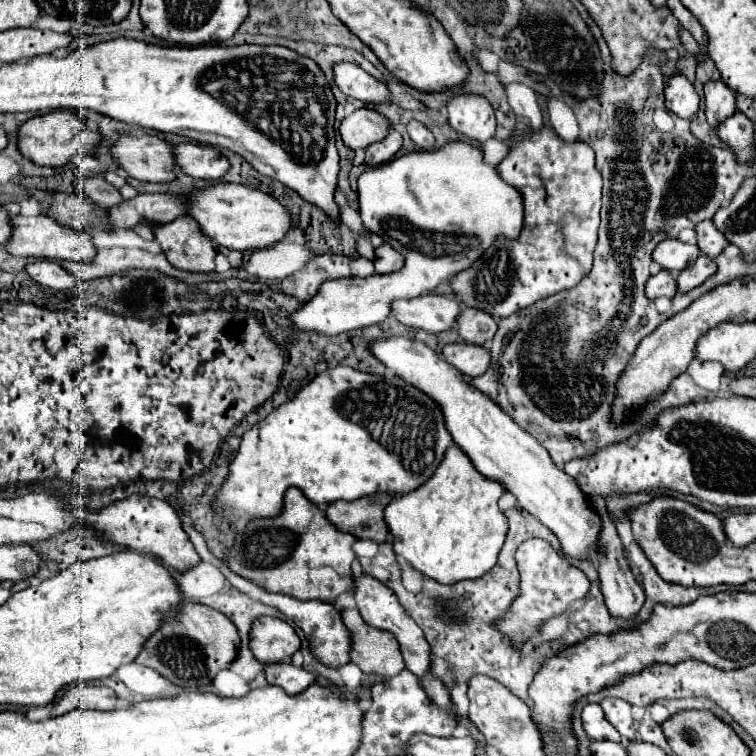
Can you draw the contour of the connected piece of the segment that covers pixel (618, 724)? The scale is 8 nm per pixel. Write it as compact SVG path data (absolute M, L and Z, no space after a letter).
M607 697L599 705L601 705L605 717L611 721L611 725L621 733L621 737L635 739L635 721L631 717L631 705L627 701Z

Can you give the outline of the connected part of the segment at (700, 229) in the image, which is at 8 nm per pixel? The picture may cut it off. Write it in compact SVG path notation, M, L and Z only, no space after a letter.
M707 219L707 221L701 221L697 225L697 245L699 245L701 253L715 259L719 253L723 253L723 249L729 245L729 241L715 227L715 223Z

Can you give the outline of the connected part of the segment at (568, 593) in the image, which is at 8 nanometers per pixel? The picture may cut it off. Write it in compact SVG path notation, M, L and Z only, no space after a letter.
M543 539L525 541L517 549L515 557L521 571L521 593L515 599L509 615L505 615L501 621L503 633L509 633L513 639L527 635L527 631L537 631L539 625L551 615L567 613L569 605L583 599L589 591L589 579L585 573L561 559L561 555Z

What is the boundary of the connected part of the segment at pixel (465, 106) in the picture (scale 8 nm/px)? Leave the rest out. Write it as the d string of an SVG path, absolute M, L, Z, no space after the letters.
M463 93L463 95L453 95L447 103L449 111L449 125L479 141L485 143L489 137L495 135L495 113L491 103L483 95L475 93Z

